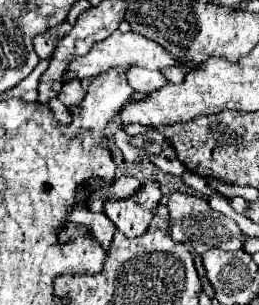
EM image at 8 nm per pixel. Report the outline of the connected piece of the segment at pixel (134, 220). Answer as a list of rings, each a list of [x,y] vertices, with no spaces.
[[[157,181],[143,183],[131,197],[105,203],[105,215],[115,223],[115,227],[127,237],[137,237],[145,233],[151,217],[157,211],[161,189]]]

